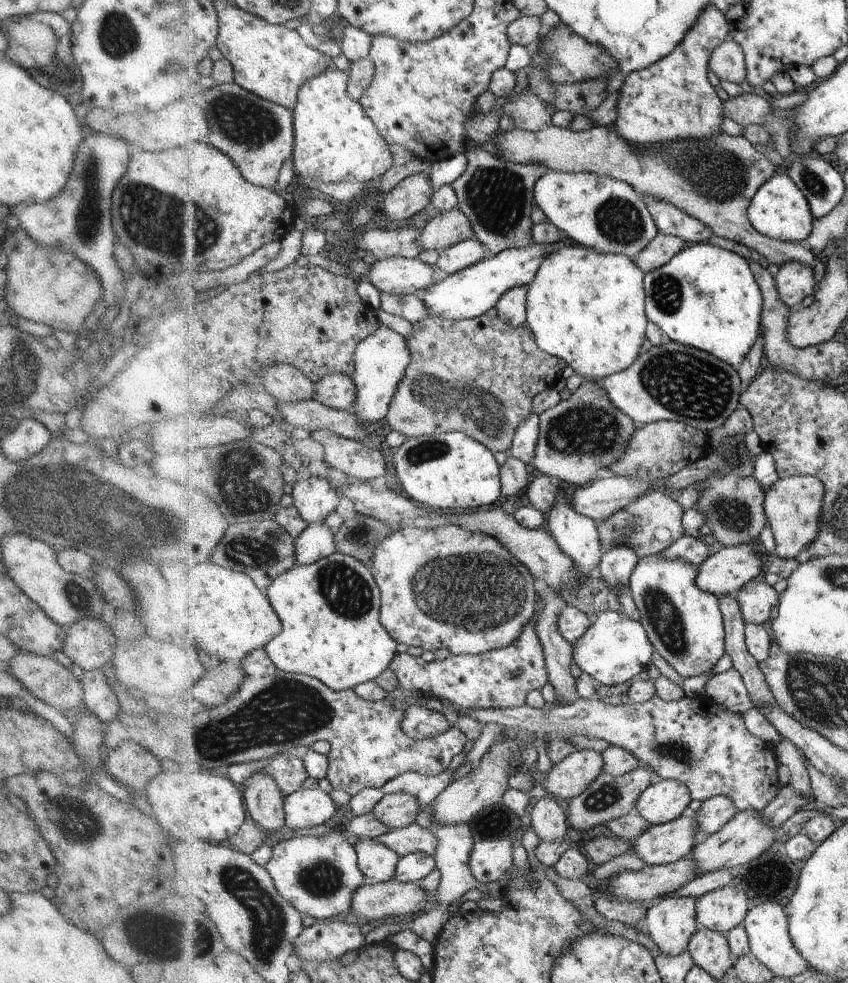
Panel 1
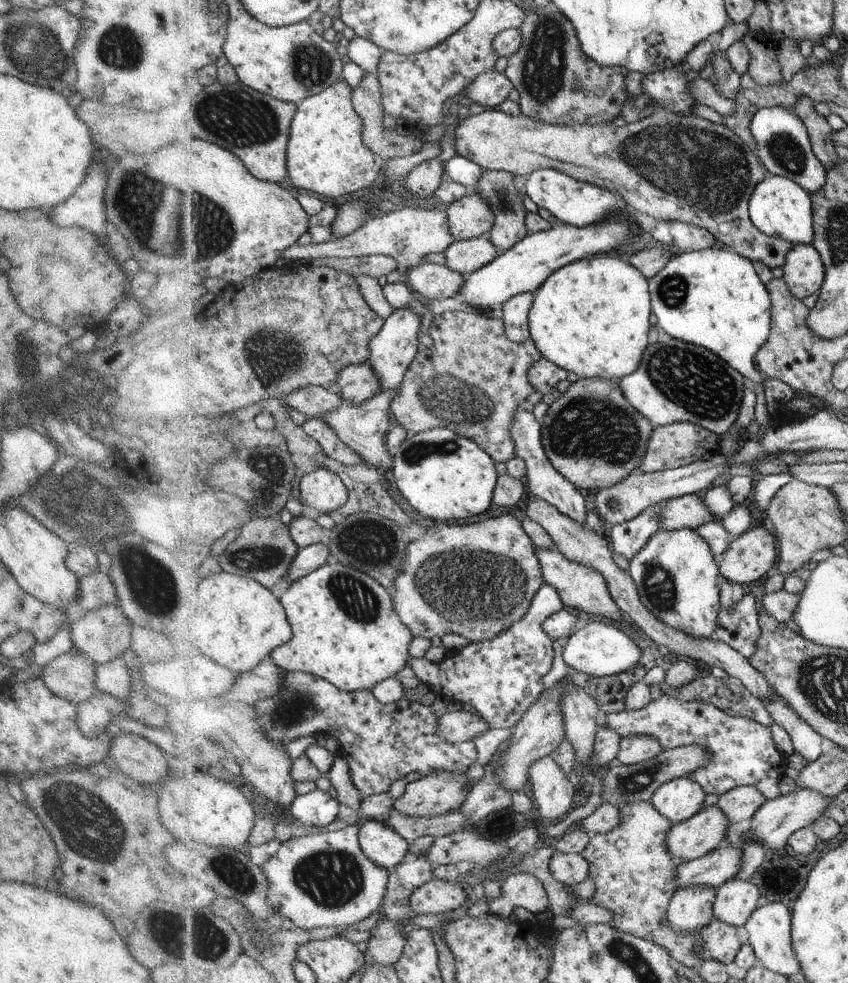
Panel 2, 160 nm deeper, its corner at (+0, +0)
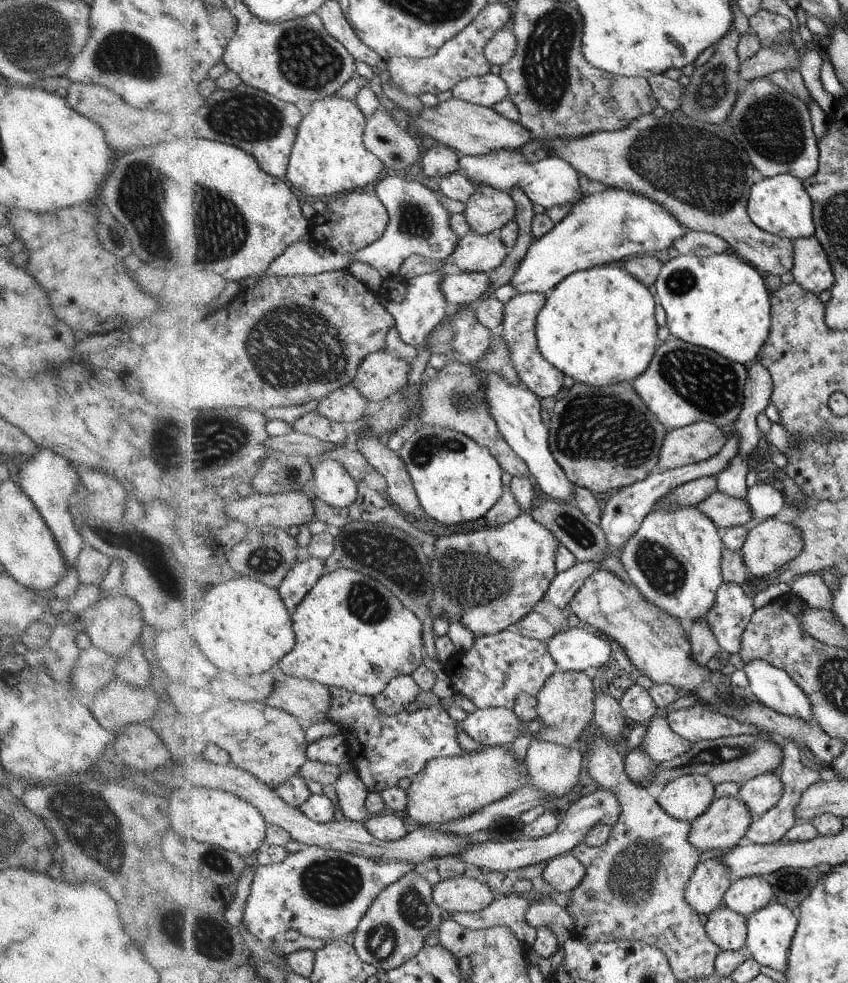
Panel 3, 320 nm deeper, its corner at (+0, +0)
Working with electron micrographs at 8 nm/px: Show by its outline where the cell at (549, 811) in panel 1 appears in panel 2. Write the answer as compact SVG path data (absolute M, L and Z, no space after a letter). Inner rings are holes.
M549 755L530 766L527 778L534 810L539 812L538 822L562 818L572 810L571 804L577 791Z

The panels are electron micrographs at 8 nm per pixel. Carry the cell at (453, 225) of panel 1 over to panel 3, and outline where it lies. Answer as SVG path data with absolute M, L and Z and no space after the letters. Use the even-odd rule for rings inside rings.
M477 187L466 202L466 215L471 230L481 235L497 233L503 226L515 220L516 207L508 191L494 187Z

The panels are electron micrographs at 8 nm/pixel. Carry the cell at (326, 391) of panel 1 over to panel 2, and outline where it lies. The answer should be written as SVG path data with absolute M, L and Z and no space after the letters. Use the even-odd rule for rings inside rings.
M372 364L353 365L339 374L338 383L342 387L344 400L351 405L362 405L383 391L382 380L378 378Z

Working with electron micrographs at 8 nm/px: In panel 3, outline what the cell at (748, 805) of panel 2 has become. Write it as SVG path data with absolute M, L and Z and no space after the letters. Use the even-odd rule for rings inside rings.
M764 773L750 778L748 782L742 782L736 798L744 801L754 821L778 804L778 800L782 798L782 792L784 792L784 786L779 775Z

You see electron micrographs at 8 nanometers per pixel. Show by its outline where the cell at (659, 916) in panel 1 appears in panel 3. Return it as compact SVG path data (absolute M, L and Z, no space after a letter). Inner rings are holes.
M720 857L704 860L695 869L684 900L696 914L710 914L715 911L734 882L731 870Z

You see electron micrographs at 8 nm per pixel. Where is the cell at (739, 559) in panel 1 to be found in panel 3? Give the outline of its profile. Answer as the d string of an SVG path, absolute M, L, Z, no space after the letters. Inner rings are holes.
M771 517L761 522L755 522L749 527L748 536L746 536L746 542L742 544L740 554L746 570L757 580L760 577L770 576L790 560L795 560L796 556L799 556L802 552L803 547L802 532L796 526L792 523L780 522L780 520Z

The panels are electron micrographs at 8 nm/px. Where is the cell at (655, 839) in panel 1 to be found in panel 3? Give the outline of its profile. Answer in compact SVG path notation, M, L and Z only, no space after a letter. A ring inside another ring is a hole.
M722 797L714 800L706 812L692 821L689 840L704 852L731 848L743 842L752 822L751 812L743 800Z

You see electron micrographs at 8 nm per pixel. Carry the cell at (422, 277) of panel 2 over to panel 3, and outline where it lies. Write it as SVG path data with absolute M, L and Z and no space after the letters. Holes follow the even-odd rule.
M486 273L445 274L443 291L451 310L486 299L492 282Z

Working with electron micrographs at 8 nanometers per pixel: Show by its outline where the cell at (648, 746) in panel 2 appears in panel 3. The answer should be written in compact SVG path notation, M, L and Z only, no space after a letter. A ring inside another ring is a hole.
M655 716L651 719L648 732L639 747L658 763L675 759L691 750L693 741L680 736L672 730L666 717Z

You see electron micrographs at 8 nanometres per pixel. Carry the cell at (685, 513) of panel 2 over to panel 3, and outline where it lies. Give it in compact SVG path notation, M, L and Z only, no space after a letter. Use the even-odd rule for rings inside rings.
M708 494L708 498L696 506L704 511L716 526L720 526L721 530L736 526L751 527L755 523L752 521L752 510L746 497L732 498L728 494Z

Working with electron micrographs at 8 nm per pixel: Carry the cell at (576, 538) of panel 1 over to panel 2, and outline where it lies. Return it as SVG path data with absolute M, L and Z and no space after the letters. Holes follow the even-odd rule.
M532 394L528 400L524 400L520 404L520 410L516 412L516 420L512 420L512 440L514 440L515 457L522 458L526 462L526 475L524 481L528 482L529 492L534 497L546 500L550 505L553 505L561 515L568 516L574 520L576 526L585 524L587 512L590 510L589 495L578 490L572 482L569 482L552 466L544 447L542 446L542 424L536 421L533 416L533 410L536 404L539 403L539 396Z

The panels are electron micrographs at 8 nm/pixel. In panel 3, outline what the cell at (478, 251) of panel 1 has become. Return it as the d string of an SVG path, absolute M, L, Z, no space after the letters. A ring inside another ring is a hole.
M470 231L460 240L460 244L455 248L455 252L448 258L464 273L486 273L496 270L506 258L506 245L499 238L497 233L481 235Z

